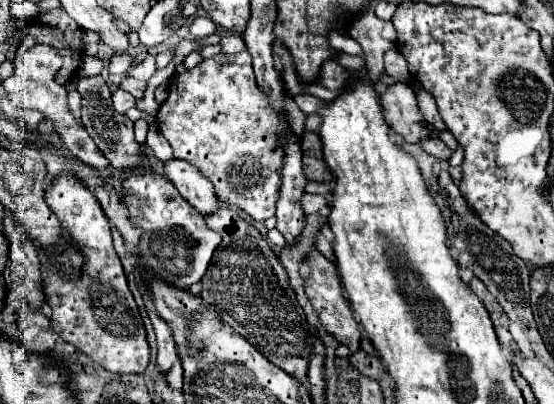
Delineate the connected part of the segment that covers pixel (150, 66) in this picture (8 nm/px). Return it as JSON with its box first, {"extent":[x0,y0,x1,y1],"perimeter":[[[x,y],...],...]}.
{"extent":[128,56,156,82],"perimeter":[[[148,56],[148,58],[146,58],[146,64],[136,64],[136,66],[132,66],[132,68],[128,70],[128,76],[146,82],[146,80],[150,80],[150,78],[154,76],[154,72],[156,72],[156,60],[154,60],[154,56]]]}

